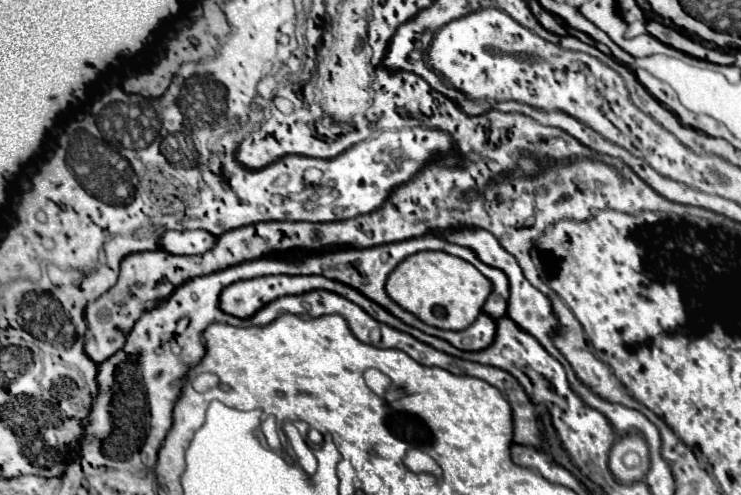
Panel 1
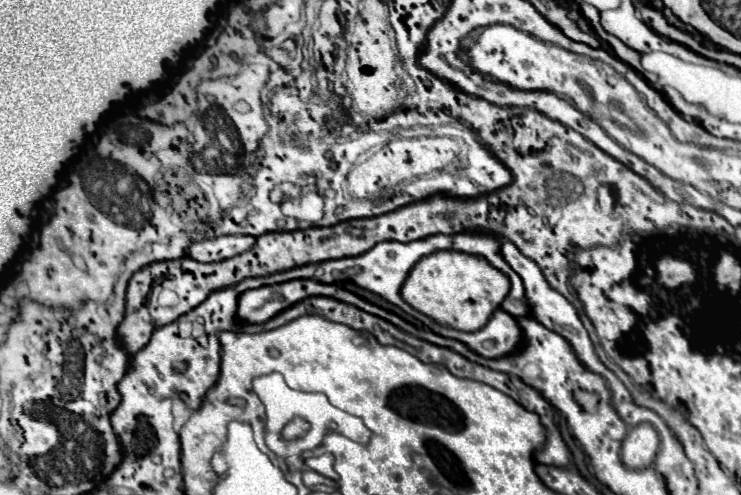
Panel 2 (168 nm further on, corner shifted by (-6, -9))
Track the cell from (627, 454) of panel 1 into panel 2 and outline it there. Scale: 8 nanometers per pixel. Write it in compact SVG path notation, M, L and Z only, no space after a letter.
M642 422L632 426L622 444L622 462L628 468L646 468L654 462L658 452L658 432L652 424Z

